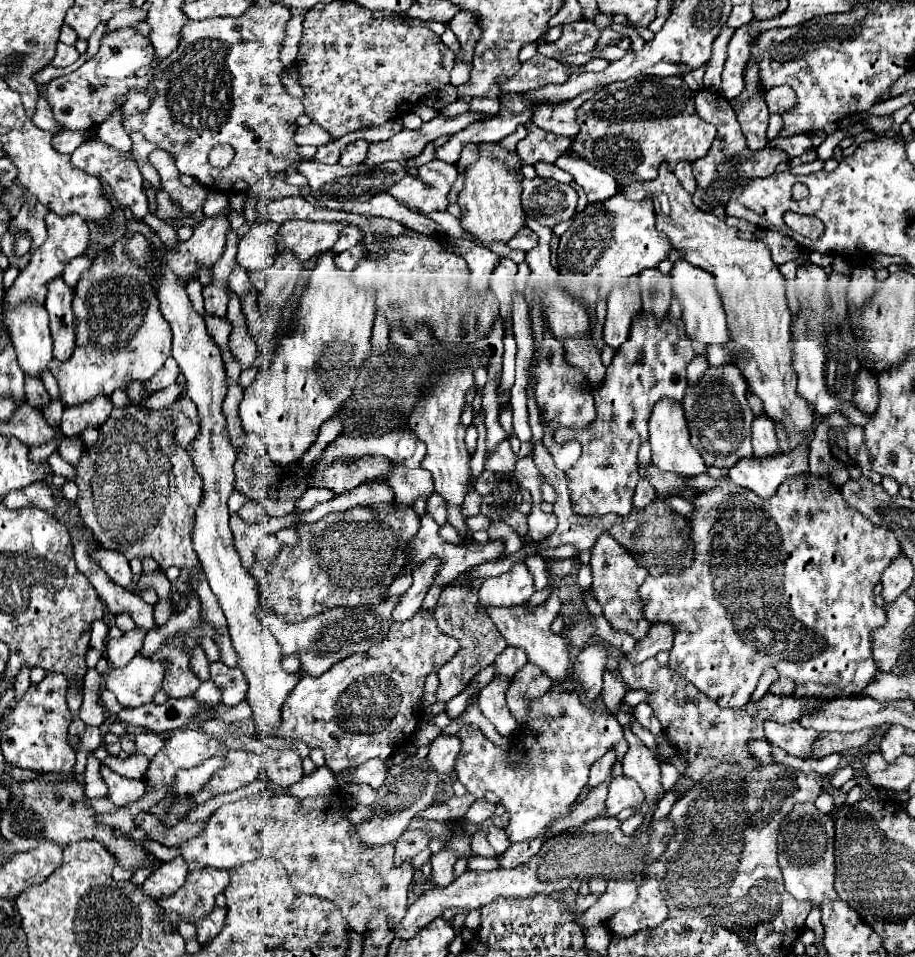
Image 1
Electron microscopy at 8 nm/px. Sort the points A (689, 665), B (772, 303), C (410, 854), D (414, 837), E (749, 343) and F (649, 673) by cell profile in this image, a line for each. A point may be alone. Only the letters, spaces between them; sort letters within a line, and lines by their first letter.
A
B E
C D
F

